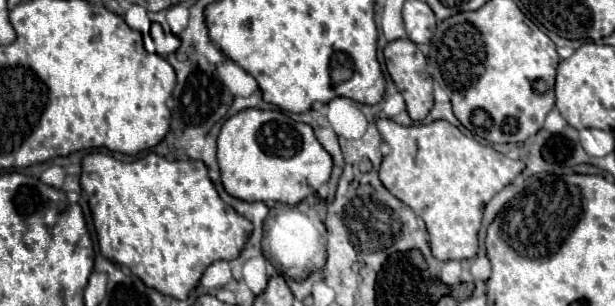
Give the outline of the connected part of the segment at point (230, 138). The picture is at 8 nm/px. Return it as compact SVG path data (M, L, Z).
M244 109L222 125L218 135L218 165L222 173L222 185L232 197L242 201L280 201L288 205L298 205L308 195L316 193L332 173L332 157L318 143L310 125L298 123L282 111L260 109Z

